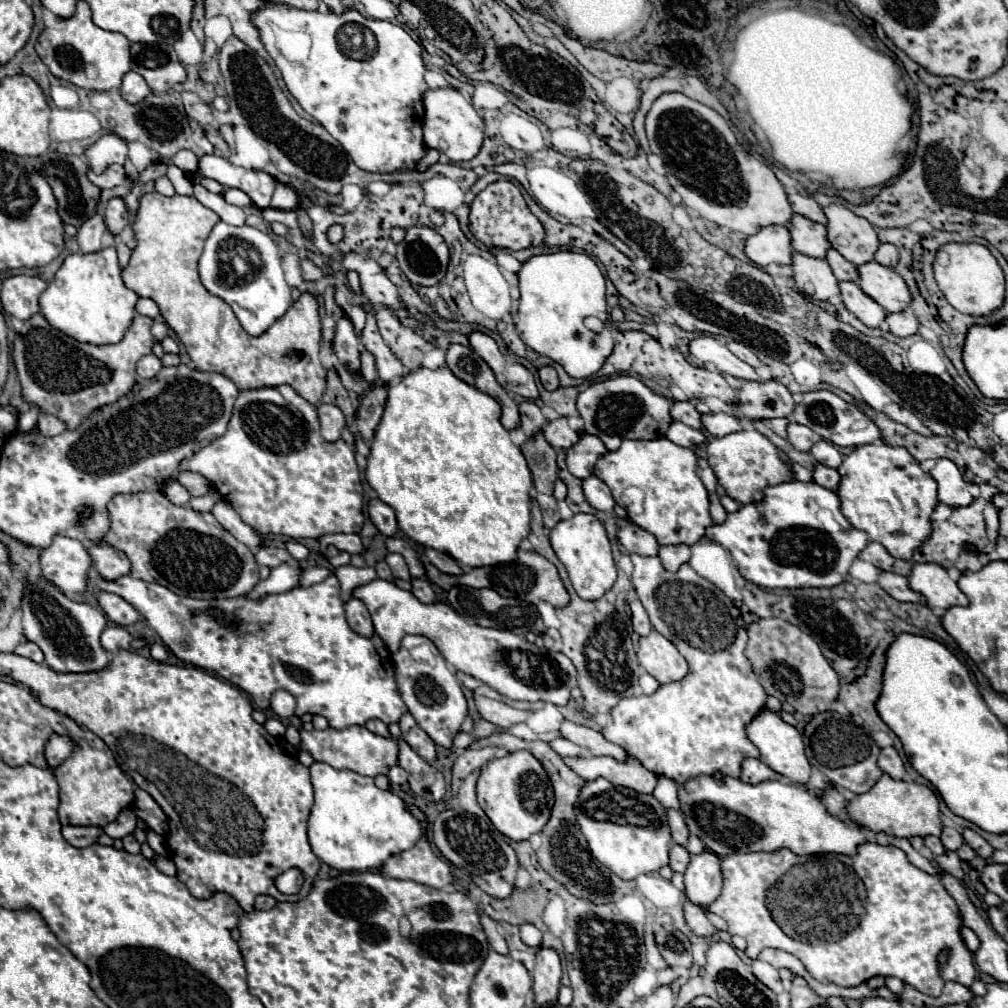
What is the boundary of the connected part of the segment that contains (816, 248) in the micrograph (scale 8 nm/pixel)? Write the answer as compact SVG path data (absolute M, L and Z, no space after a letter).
M793 214L793 220L789 222L789 232L791 232L791 244L795 252L813 258L825 258L825 252L831 244L827 240L827 228L823 224Z

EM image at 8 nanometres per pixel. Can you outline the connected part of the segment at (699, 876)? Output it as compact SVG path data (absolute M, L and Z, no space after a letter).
M709 850L691 856L691 864L685 870L685 896L699 906L709 906L723 886L721 858Z

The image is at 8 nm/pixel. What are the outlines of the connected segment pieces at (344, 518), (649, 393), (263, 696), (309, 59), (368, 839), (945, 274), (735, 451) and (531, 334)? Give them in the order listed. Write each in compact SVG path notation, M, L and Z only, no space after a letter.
M281 385L278 387L265 386L265 388L257 388L257 390L243 390L239 392L237 404L233 408L233 416L229 420L227 432L213 440L211 444L207 444L205 448L201 448L201 452L193 454L189 460L181 460L179 464L179 472L199 472L201 476L205 476L215 490L237 510L237 514L241 516L243 522L247 522L249 526L253 526L259 534L277 534L277 536L289 536L289 538L321 538L325 534L333 534L333 532L359 532L363 526L363 486L361 486L361 478L359 478L359 468L355 462L355 454L349 448L349 444L345 440L337 440L337 442L327 442L321 436L319 430L319 418L317 418L317 406L309 404L307 410L301 410L305 402L293 388L289 385Z
M619 374L603 382L591 384L577 396L577 410L585 420L585 432L599 436L607 450L617 450L625 438L653 440L665 436L669 424L673 422L669 408L669 398L651 390L647 384L631 374Z
M91 574L87 582L89 582L89 586L97 588L99 592L105 590L105 592L113 592L113 594L119 594L121 598L125 598L129 604L133 604L133 606L141 612L141 616L143 616L143 618L149 622L149 626L161 636L163 644L165 644L177 658L181 658L183 662L193 664L193 666L197 666L197 668L201 668L201 670L209 670L209 672L213 672L213 674L225 678L227 682L239 686L241 690L245 690L247 694L251 694L253 700L255 700L261 708L269 708L269 698L271 698L271 694L273 694L275 690L281 690L281 688L283 688L283 690L289 690L289 692L295 696L295 700L297 700L297 710L295 710L295 714L297 714L297 716L303 716L305 712L321 714L321 716L325 716L325 718L329 720L329 726L331 726L331 728L337 728L337 730L347 728L347 726L353 726L353 724L363 726L363 724L365 724L367 720L371 720L371 718L379 718L379 720L383 720L385 724L391 724L391 722L397 722L397 720L401 718L403 712L407 712L405 702L401 700L401 696L399 696L399 692L397 692L397 686L395 686L395 678L393 678L393 658L391 658L387 646L385 646L385 644L381 642L381 638L377 638L377 636L373 636L373 638L363 638L363 636L355 634L355 632L349 628L349 624L347 624L347 620L345 620L343 602L341 602L341 598L339 598L341 584L339 584L339 580L337 580L335 574L329 574L323 582L313 584L313 586L309 586L309 588L293 588L293 590L289 590L289 592L285 592L285 594L267 596L263 602L255 602L255 600L249 600L249 598L245 598L245 596L227 598L227 600L195 600L195 598L187 598L187 596L177 596L175 592L171 592L169 588L165 588L165 586L161 586L161 584L137 580L137 578L131 578L131 576L121 576L121 578L117 578L117 580L105 580L105 578L97 576L97 574Z
M271 2L265 10L259 10L255 16L253 16L253 24L259 28L261 32L261 40L269 52L269 56L275 60L277 68L281 70L281 76L289 88L289 92L295 96L295 100L303 106L305 112L309 112L319 124L323 124L327 128L327 132L341 142L341 146L347 150L347 154L353 158L353 162L359 166L359 168L365 168L367 172L413 172L419 164L419 160L427 154L427 146L425 146L425 140L423 140L423 100L421 96L429 90L427 82L425 82L425 64L423 64L423 58L421 58L421 44L417 40L413 40L409 36L409 32L399 26L399 24L391 24L387 20L373 20L373 18L365 18L361 16L357 10L347 10L343 14L333 14L333 12L307 12L307 10L297 10L297 8L291 8L291 6L285 6L285 4L275 4Z
M315 762L309 770L311 770L311 784L315 788L315 804L309 814L307 830L309 830L309 844L321 862L341 872L377 870L389 856L415 846L415 842L421 836L421 824L405 810L405 804L397 794L393 794L391 790L377 788L373 778L369 776L361 776L349 770L335 770L325 762Z
M949 242L937 250L935 262L935 280L945 294L947 302L963 314L971 316L987 316L1003 304L1005 294L1005 278L1003 270L997 264L995 256L983 246L975 242Z
M745 428L735 434L713 438L707 446L707 460L717 474L719 484L739 504L747 504L763 498L763 488L785 480L791 480L791 468L785 464L783 452L779 452L763 434L755 428Z
M551 252L531 256L519 270L521 302L515 318L521 340L535 352L559 362L573 378L587 378L595 374L613 350L613 336L609 328L599 334L585 328L585 316L597 316L607 324L605 278L591 256L585 252Z

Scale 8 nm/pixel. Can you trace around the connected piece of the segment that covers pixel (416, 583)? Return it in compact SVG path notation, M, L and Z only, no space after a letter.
M411 578L411 592L423 604L429 604L435 600L435 592L433 592L431 582L427 578Z

